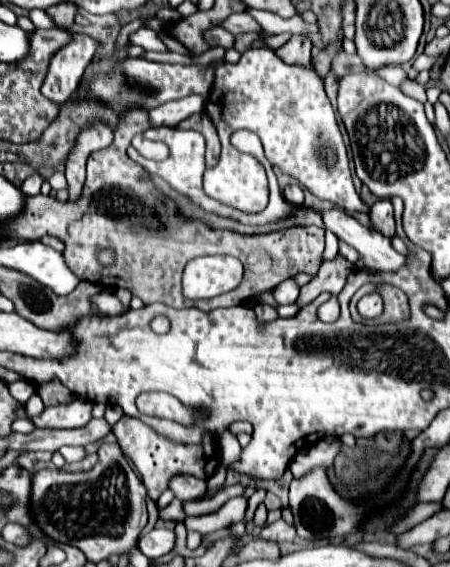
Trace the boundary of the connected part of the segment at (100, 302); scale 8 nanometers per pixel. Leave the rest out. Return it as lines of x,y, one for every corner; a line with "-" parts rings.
105,292
91,296
91,304
95,304
105,314
121,314
123,310
121,302
113,294
105,294

